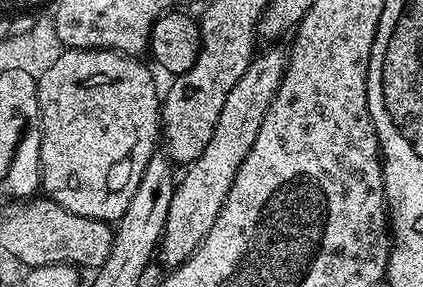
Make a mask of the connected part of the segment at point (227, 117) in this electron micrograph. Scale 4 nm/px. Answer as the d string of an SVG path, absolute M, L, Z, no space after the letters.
M277 45L270 47L273 48L262 55L261 52L254 54L247 73L235 81L231 93L227 93L223 113L219 113L219 121L215 121L215 133L211 133L207 149L203 149L203 153L184 168L185 176L182 179L180 176L174 186L171 209L167 209L167 225L159 244L159 259L166 263L166 268L172 269L187 261L203 237L211 233L211 225L215 225L215 217L219 217L223 201L227 201L235 173L239 173L247 153L251 153L251 145L255 145L259 125L263 125L263 117L285 76L286 52L280 51Z

